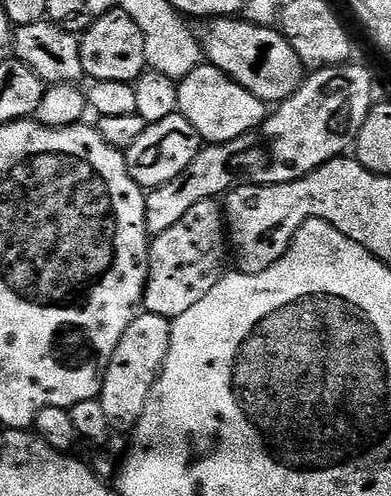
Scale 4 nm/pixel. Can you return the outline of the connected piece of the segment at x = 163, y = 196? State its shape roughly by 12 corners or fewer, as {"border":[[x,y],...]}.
{"border":[[253,134],[203,146],[180,177],[146,197],[151,236],[176,225],[192,205],[225,196],[230,162]]}

